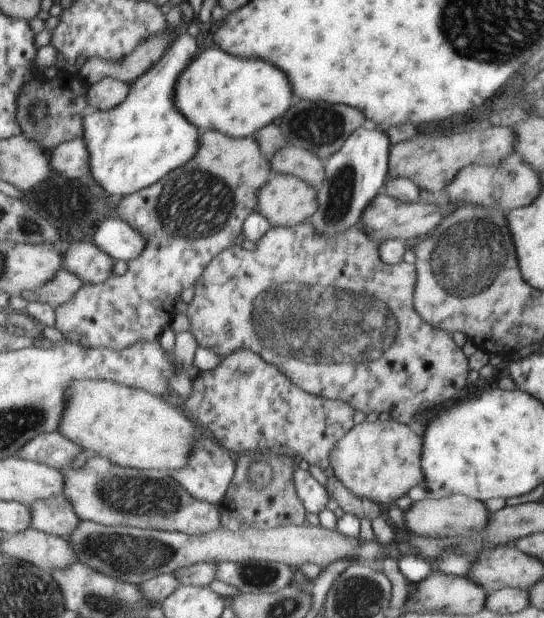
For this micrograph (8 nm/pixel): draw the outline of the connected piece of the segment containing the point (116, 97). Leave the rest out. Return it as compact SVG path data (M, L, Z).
M106 77L96 82L90 87L88 92L88 104L92 110L108 110L122 104L124 98L128 96L130 85L127 82Z

